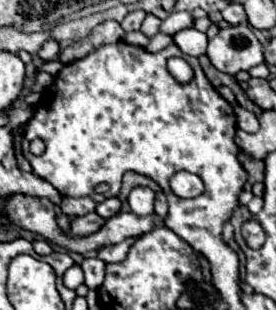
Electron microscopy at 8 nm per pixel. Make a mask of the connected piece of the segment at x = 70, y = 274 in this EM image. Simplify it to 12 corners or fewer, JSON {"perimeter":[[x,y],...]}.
{"perimeter":[[77,263],[65,271],[63,283],[77,289],[83,283],[83,271]]}

